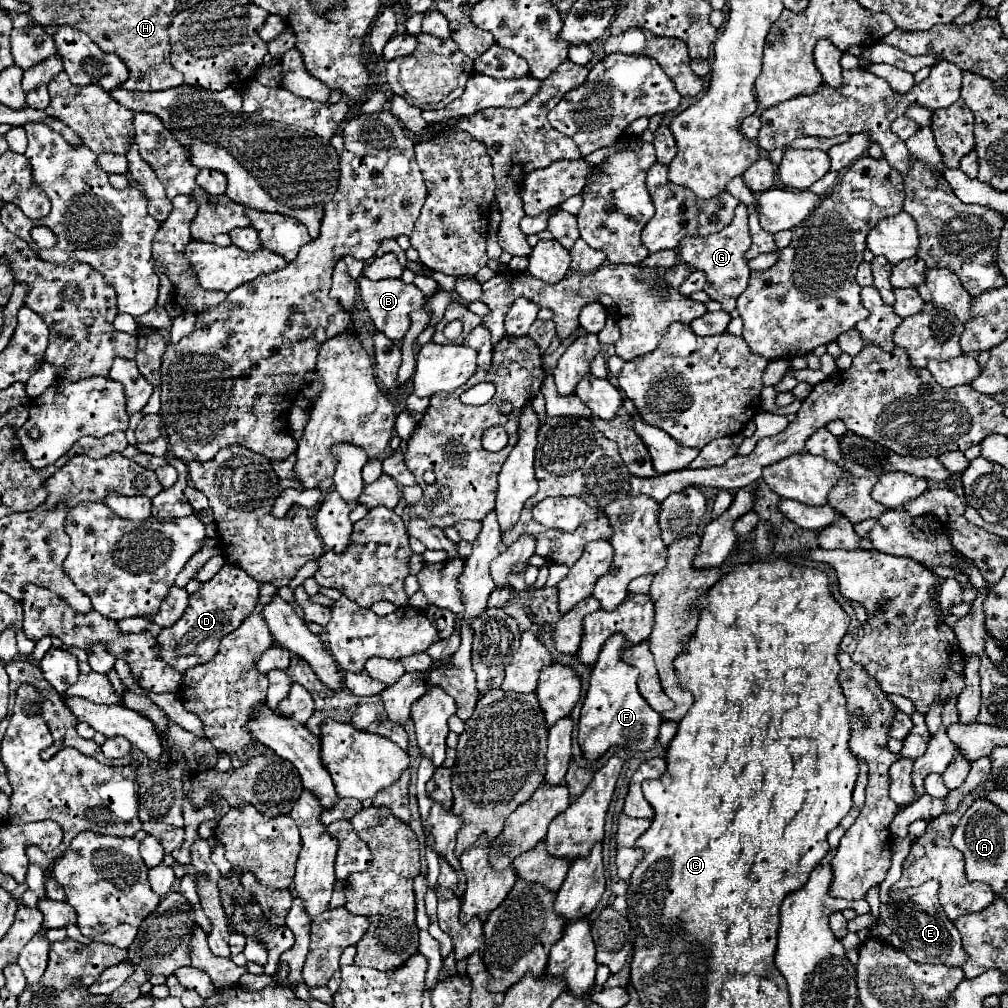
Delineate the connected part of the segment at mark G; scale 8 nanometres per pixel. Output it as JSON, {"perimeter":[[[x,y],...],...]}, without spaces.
{"perimeter":[[[740,204],[736,208],[734,220],[716,234],[710,236],[694,236],[694,238],[682,238],[682,242],[678,244],[676,252],[682,264],[694,268],[694,270],[702,270],[706,274],[706,286],[704,292],[710,296],[710,300],[716,300],[722,304],[722,310],[732,312],[736,308],[736,298],[744,292],[744,288],[748,286],[748,278],[750,278],[750,266],[748,260],[744,258],[744,254],[750,248],[750,232],[748,232],[748,206]]]}

